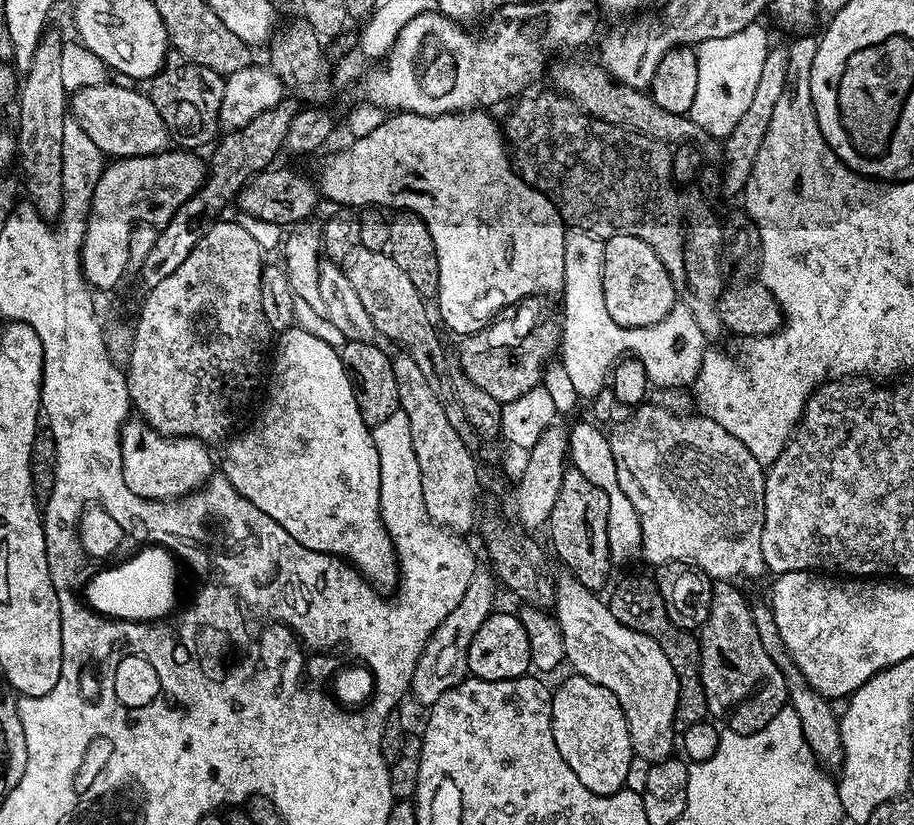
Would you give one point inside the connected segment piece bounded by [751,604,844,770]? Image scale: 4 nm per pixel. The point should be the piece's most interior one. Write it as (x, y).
(821, 729)

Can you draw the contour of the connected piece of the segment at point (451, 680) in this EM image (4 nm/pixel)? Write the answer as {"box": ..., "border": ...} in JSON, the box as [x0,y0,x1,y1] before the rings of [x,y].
{"box":[409,568,496,708],"border":[[[482,568],[472,576],[470,586],[467,587],[462,601],[435,628],[434,634],[427,640],[419,656],[414,674],[411,675],[409,693],[418,703],[424,705],[424,708],[431,708],[446,690],[460,684],[469,675],[470,642],[473,641],[474,634],[482,626],[482,622],[492,614],[496,606],[494,605],[496,580],[493,573],[488,572]]]}

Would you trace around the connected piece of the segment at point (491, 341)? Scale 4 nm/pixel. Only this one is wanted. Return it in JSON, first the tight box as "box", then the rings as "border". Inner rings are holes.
{"box":[458,298,562,405],"border":[[[529,298],[515,305],[511,314],[501,315],[482,330],[471,332],[460,343],[458,367],[490,397],[505,405],[522,398],[531,388],[541,387],[544,370],[562,341],[562,328],[552,317],[552,308],[544,298]]]}

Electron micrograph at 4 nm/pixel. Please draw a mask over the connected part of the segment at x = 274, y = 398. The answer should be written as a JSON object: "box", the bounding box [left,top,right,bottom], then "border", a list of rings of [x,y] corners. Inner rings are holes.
{"box":[222,326,398,589],"border":[[[293,326],[279,333],[276,361],[270,364],[272,385],[260,421],[241,436],[233,435],[223,445],[222,475],[232,482],[236,492],[268,514],[304,548],[343,558],[377,589],[395,589],[398,584],[396,548],[380,517],[380,451],[372,440],[372,429],[362,418],[356,391],[342,366],[339,351],[322,337],[300,327]]]}

